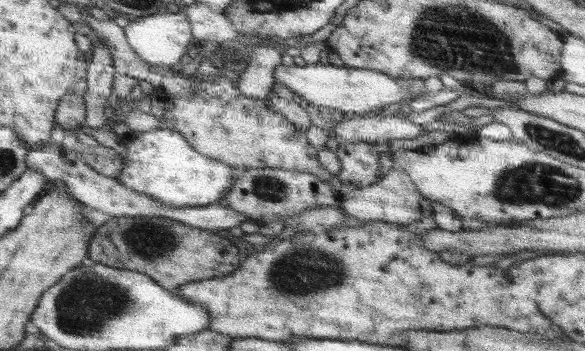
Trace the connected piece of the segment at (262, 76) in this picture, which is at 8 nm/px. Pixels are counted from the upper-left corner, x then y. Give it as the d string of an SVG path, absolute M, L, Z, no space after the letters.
M249 47L250 61L238 80L238 90L246 96L265 98L273 87L274 69L282 63L279 47Z

